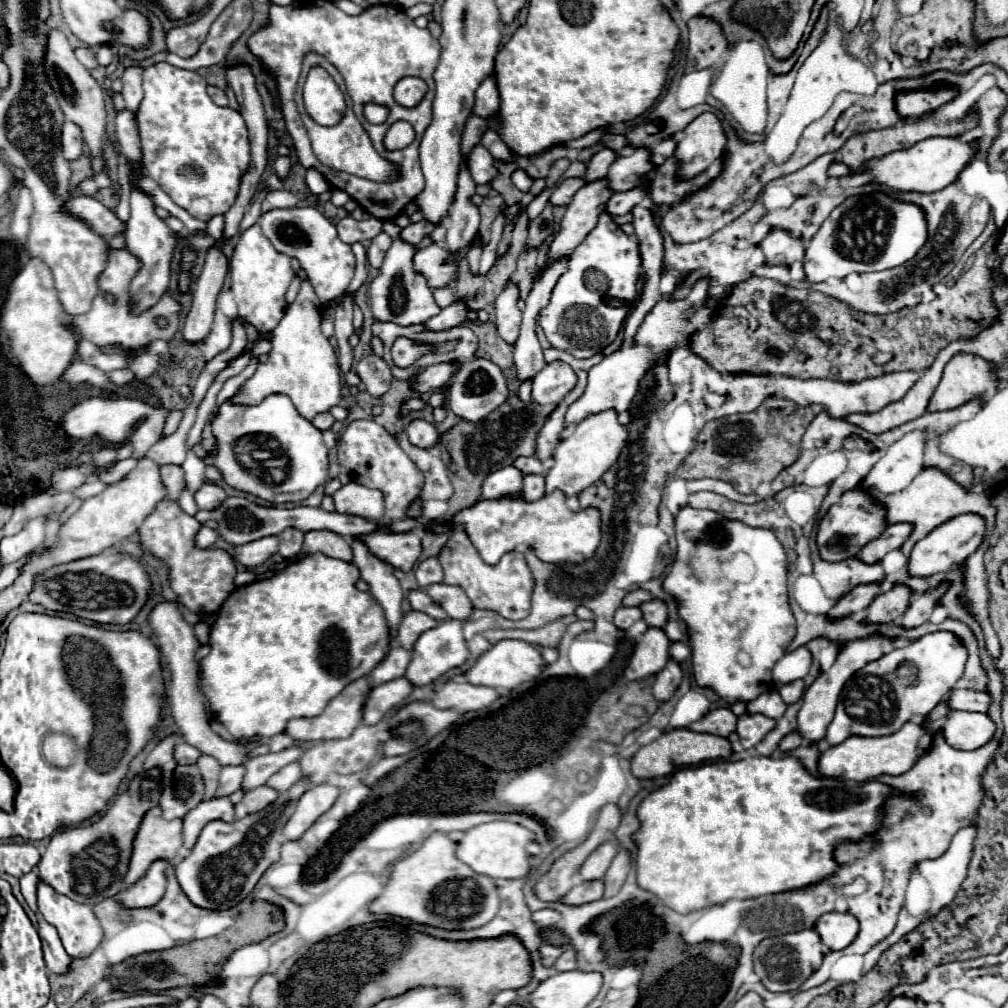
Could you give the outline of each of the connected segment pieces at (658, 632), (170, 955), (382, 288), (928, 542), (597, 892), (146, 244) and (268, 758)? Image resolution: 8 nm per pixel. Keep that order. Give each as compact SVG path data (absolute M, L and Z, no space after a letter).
M650 627L634 645L634 651L624 667L624 677L636 681L648 675L656 675L670 661L668 649L670 639L666 637L666 633L662 629Z
M254 901L252 905L248 905L246 909L240 911L240 915L234 919L234 925L224 929L222 933L208 937L208 939L200 939L200 941L190 941L172 949L164 949L164 951L154 951L154 953L142 953L136 957L130 957L114 967L110 967L106 979L110 977L112 989L116 991L162 991L162 989L174 989L180 985L204 985L210 983L212 979L216 979L216 971L220 971L220 967L224 965L224 959L228 959L228 955L244 945L250 943L258 943L262 939L266 939L272 933L278 933L284 927L284 917L280 913L280 909L264 903L264 901Z
M386 221L382 227L384 233L392 237L392 247L386 253L384 265L378 273L378 277L370 283L370 307L376 317L376 321L390 321L402 327L424 323L426 319L434 317L440 313L440 307L434 303L430 287L412 271L412 255L416 253L416 247L410 243L404 243L402 239L396 239L400 233L400 227L396 227L392 221Z
M958 515L956 519L950 519L948 523L942 523L932 531L932 535L926 535L910 553L908 559L908 573L912 577L930 577L942 571L948 571L950 565L960 565L966 557L970 557L984 537L984 519L980 515Z
M592 881L592 883L578 883L568 891L568 895L560 901L562 905L584 905L598 901L604 893L604 883L602 881Z
M132 189L130 207L132 207L132 215L128 221L128 231L126 231L126 249L140 261L140 269L130 281L130 299L132 299L130 313L142 315L144 311L152 309L168 289L170 259L172 259L176 239L170 227L154 213L154 201L148 195L144 195L138 189Z
M286 747L278 753L266 753L266 755L258 755L258 757L252 757L244 763L246 767L246 777L242 781L242 789L244 791L250 791L254 787L260 787L266 783L266 779L270 775L274 775L278 769L282 769L284 765L292 763L292 761L298 761L300 757L304 755L304 749L302 747Z

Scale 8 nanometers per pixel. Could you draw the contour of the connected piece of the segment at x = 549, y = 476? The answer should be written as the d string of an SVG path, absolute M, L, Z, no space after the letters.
M604 411L590 415L576 427L564 429L560 433L560 443L554 449L554 465L544 477L544 493L552 493L554 489L562 491L566 499L578 497L584 489L596 483L618 459L620 449L624 447L628 437L626 425L618 423L618 415L614 411Z

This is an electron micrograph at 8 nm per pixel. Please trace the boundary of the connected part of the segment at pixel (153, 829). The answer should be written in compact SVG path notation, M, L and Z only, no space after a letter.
M152 807L144 817L136 835L130 869L126 875L128 883L136 883L140 875L150 867L152 859L172 859L182 845L182 821L168 821L162 817L160 807Z

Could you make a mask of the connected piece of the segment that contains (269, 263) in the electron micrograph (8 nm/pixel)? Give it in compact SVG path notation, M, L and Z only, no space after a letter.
M252 225L244 233L240 233L240 239L230 257L230 269L232 269L232 291L238 305L238 315L250 321L260 333L272 331L272 327L276 327L276 323L284 317L286 311L284 293L294 277L290 259L286 255L280 255L272 247L272 243L268 243L268 239L260 231L260 225Z

